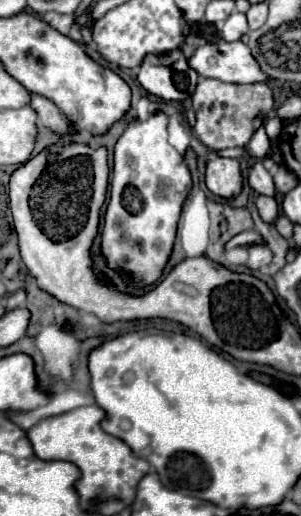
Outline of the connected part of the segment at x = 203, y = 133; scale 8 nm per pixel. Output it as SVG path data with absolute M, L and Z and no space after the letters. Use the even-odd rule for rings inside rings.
M201 78L191 96L191 104L197 118L193 126L197 140L211 150L223 150L245 146L251 140L265 116L273 110L273 94L267 84L225 84L221 80Z

